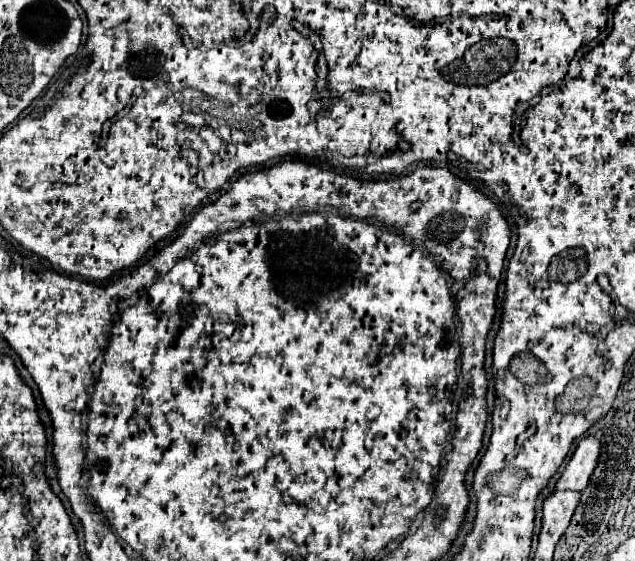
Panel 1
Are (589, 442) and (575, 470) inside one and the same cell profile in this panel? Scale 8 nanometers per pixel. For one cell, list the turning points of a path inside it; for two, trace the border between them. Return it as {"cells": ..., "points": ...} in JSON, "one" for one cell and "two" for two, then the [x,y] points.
{"cells":"one","points":[[575,467]]}

